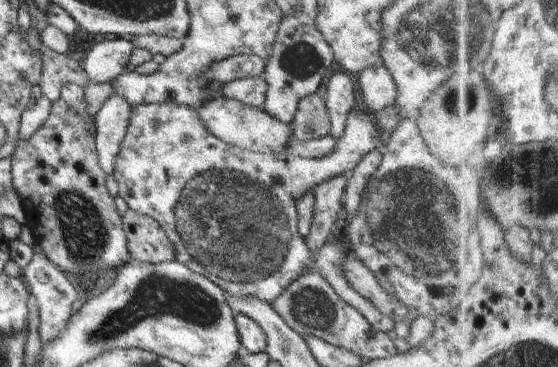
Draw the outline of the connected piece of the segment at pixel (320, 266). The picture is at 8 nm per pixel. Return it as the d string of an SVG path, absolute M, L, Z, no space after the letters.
M164 101L161 103L142 103L137 105L130 105L128 126L126 127L124 138L120 143L119 155L116 156L115 169L113 176L118 183L120 198L123 198L130 209L133 211L144 213L146 216L152 217L159 225L160 228L166 233L166 236L173 244L175 259L193 270L195 273L201 274L211 280L216 286L219 286L224 293L235 297L253 297L254 299L260 299L267 302L272 306L275 300L280 296L284 289L292 284L293 280L296 280L306 269L314 269L318 274L321 274L326 282L334 289L334 292L347 304L353 306L369 323L375 331L390 332L394 330L394 321L387 316L384 316L383 312L380 312L374 304L369 300L366 300L363 296L357 294L350 283L346 280L343 273L342 263L345 260L347 254L351 253L350 249L347 249L344 239L328 240L324 246L321 246L317 253L312 253L308 246L306 246L304 238L300 236L297 231L297 201L300 200L306 194L306 192L312 190L319 182L328 180L329 178L349 175L351 171L356 168L356 165L361 161L361 158L372 151L382 150L385 144L385 138L381 134L381 130L377 127L377 124L373 121L369 112L366 111L360 105L354 107L347 116L345 122L344 132L337 140L334 150L328 155L319 159L311 159L304 157L294 156L292 153L280 153L280 154L264 154L251 151L250 149L243 149L239 146L232 146L226 144L223 140L220 140L217 136L214 136L205 126L198 110L189 107L188 105L179 105L172 101Z

